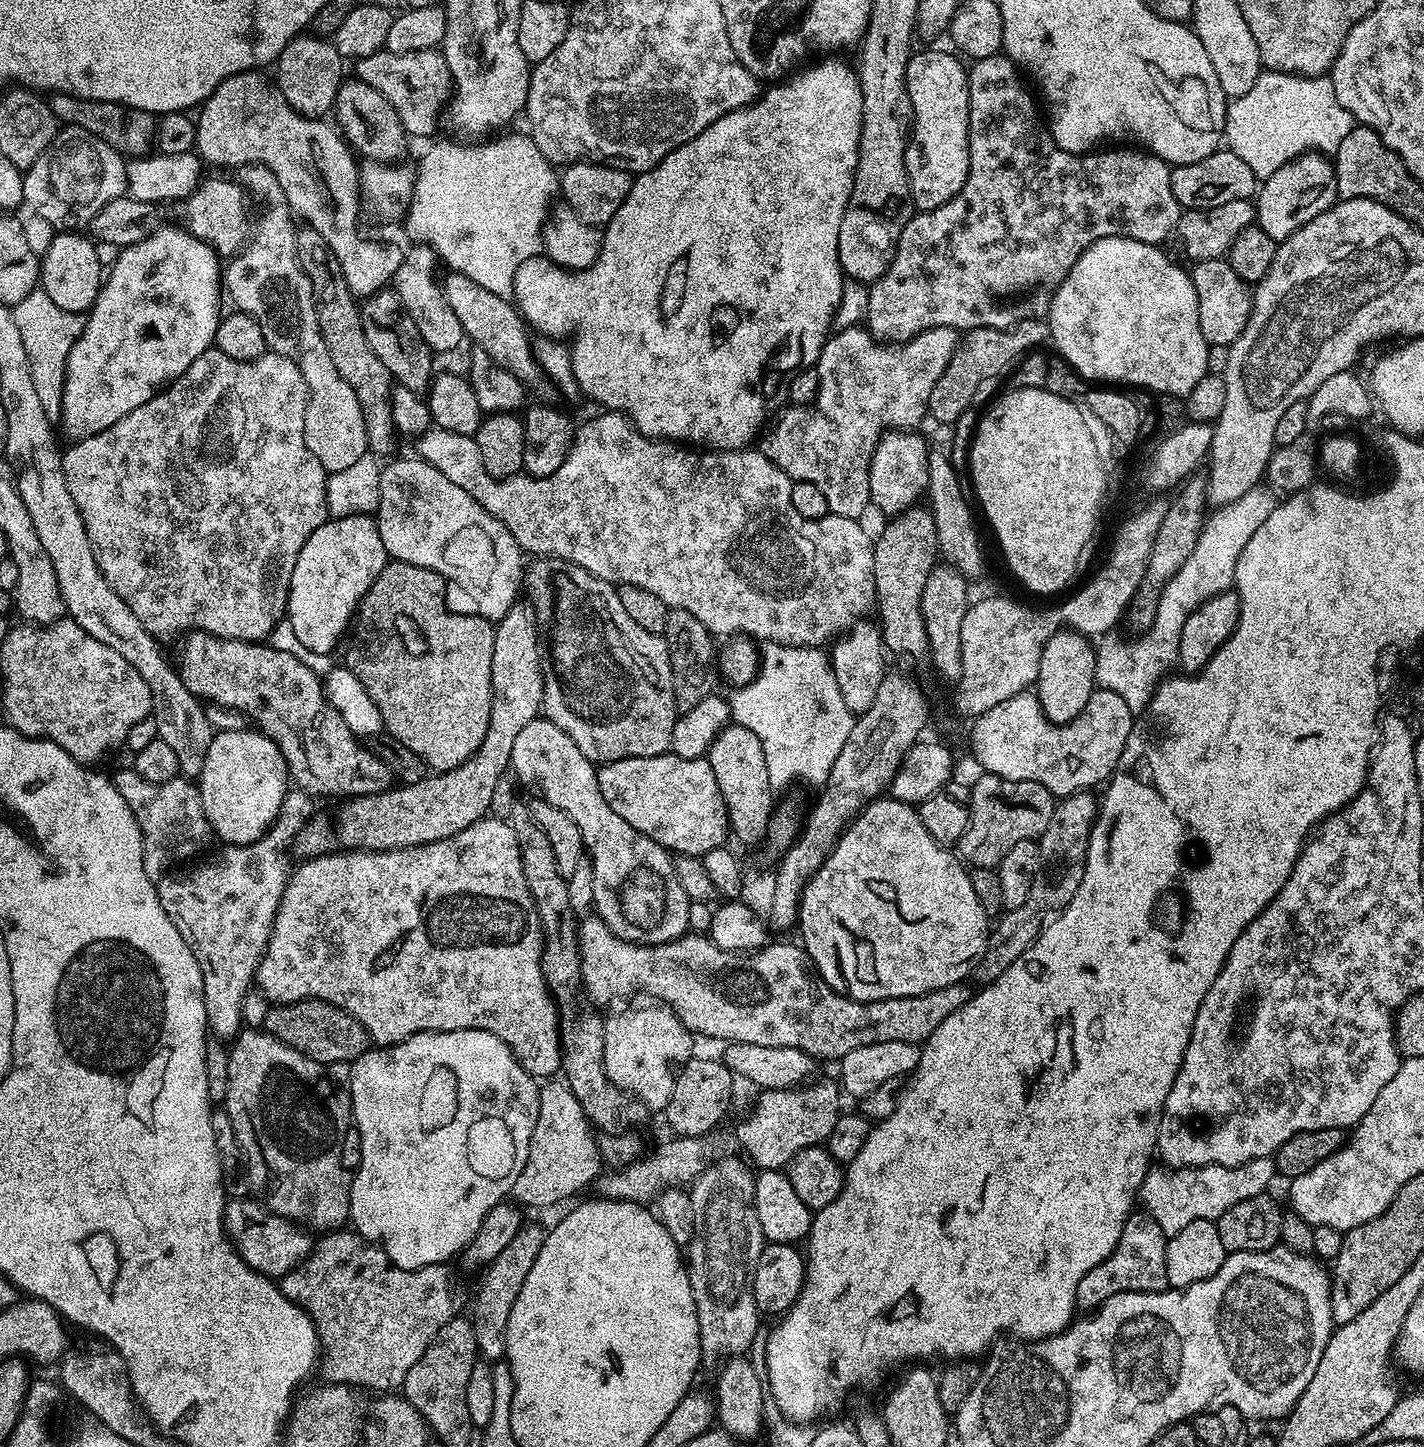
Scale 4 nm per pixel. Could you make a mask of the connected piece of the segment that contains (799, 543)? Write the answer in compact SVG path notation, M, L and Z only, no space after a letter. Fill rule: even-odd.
M604 410L599 414L601 416L596 416L593 420L586 421L581 428L579 425L575 429L572 437L572 449L566 454L562 466L558 466L558 470L554 470L554 474L550 474L546 478L527 474L512 476L508 480L494 478L490 474L486 474L480 461L478 446L473 437L447 432L435 426L422 433L415 441L416 450L414 452L417 457L428 462L430 466L434 466L442 474L446 474L455 485L462 486L462 489L466 490L466 493L470 494L482 506L483 510L488 511L490 515L502 522L525 553L533 552L531 555L536 558L555 558L577 564L582 570L586 570L592 576L602 578L613 586L622 584L642 586L642 590L650 590L650 594L662 598L662 602L667 604L669 608L686 610L690 614L694 614L694 618L698 618L698 622L702 622L702 626L706 626L713 637L732 638L737 634L743 634L745 637L755 638L760 642L818 648L847 632L857 620L868 614L871 608L873 611L876 604L874 550L872 549L874 540L873 537L868 537L868 532L863 528L863 523L860 520L851 520L831 514L817 520L802 518L802 514L798 514L798 510L794 510L794 502L790 502L793 481L787 479L783 470L774 466L774 462L770 462L770 458L766 458L759 450L737 450L735 452L689 450L671 440L651 440L649 436L641 434L627 416L619 412Z

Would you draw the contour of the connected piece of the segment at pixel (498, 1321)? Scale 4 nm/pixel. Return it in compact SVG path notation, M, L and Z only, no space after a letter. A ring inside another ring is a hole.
M525 1222L518 1230L518 1234L514 1234L506 1250L502 1250L502 1254L498 1254L498 1258L494 1258L491 1264L483 1269L484 1277L476 1288L470 1319L474 1326L476 1351L485 1361L500 1362L505 1359L506 1326L510 1322L510 1310L514 1310L514 1301L522 1291L522 1282L526 1282L526 1274L530 1274L530 1266L534 1266L538 1250L542 1250L545 1235L545 1225Z

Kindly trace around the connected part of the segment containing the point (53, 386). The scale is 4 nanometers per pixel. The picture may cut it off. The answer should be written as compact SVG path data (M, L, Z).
M41 288L32 291L22 302L13 305L12 317L19 334L22 335L22 344L30 361L34 387L37 389L38 398L41 399L46 418L53 426L57 425L61 418L65 364L73 344L80 339L85 330L87 317L81 312L62 310Z

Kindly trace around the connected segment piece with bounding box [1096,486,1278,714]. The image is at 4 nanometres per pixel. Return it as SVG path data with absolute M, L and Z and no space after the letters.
M1257 486L1246 490L1246 494L1242 494L1242 498L1233 504L1215 509L1205 519L1204 529L1190 558L1186 558L1178 574L1166 582L1162 598L1158 598L1158 614L1154 614L1154 622L1147 632L1136 641L1119 640L1116 634L1109 634L1099 641L1096 648L1096 683L1099 687L1114 690L1114 694L1118 694L1118 698L1130 706L1133 714L1143 712L1144 707L1152 701L1160 681L1177 667L1178 638L1182 638L1186 618L1190 618L1198 606L1235 585L1238 554L1246 550L1246 542L1250 542L1258 526L1270 518L1277 503L1271 487Z

